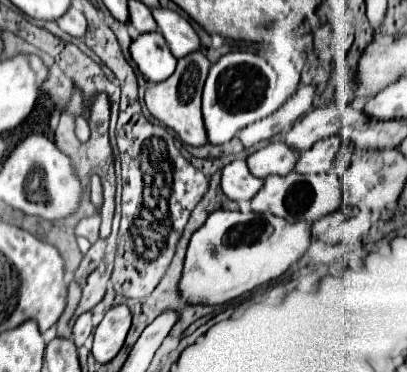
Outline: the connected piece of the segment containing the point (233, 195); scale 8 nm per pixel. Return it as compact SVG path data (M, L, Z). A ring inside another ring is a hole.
M233 160L221 170L221 190L235 202L249 202L261 188L261 182L247 170L245 160Z

